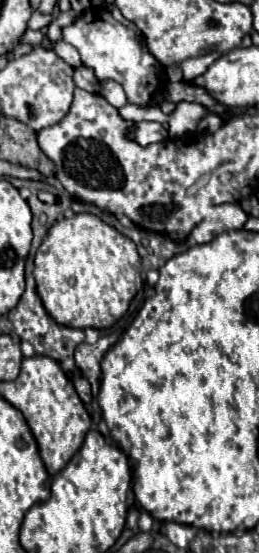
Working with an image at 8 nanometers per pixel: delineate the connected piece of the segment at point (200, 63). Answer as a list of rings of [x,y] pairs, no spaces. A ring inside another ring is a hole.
[[[213,51],[213,53],[207,53],[207,55],[199,55],[199,57],[185,59],[185,61],[181,63],[183,79],[185,79],[187,83],[191,83],[191,81],[193,81],[193,79],[197,79],[199,75],[203,75],[203,73],[209,69],[209,65],[211,65],[213,61],[217,61],[219,57],[223,57],[223,53]]]

